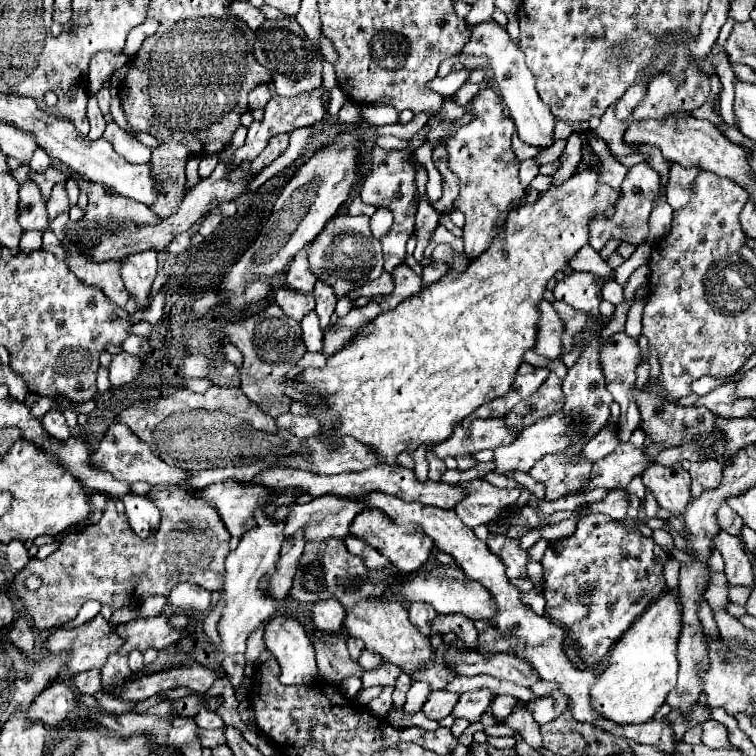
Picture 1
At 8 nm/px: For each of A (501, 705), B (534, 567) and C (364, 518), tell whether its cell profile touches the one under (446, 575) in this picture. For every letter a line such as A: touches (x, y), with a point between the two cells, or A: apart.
A: apart
B: apart
C: touches (413, 573)

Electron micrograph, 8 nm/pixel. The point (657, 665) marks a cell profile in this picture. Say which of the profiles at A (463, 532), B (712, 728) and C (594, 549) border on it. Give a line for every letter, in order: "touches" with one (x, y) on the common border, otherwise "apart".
A: touches (603, 716)
B: apart
C: touches (633, 622)

